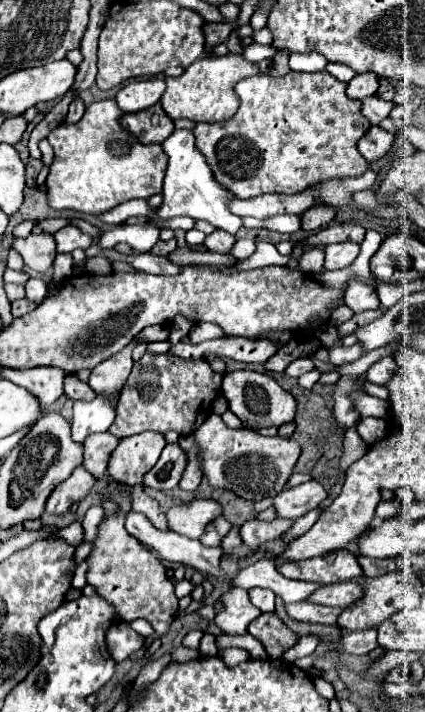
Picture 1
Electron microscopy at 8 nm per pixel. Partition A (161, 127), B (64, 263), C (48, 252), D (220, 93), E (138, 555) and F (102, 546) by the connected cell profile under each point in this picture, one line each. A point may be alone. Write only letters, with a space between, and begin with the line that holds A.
A
B
C
D
E F

